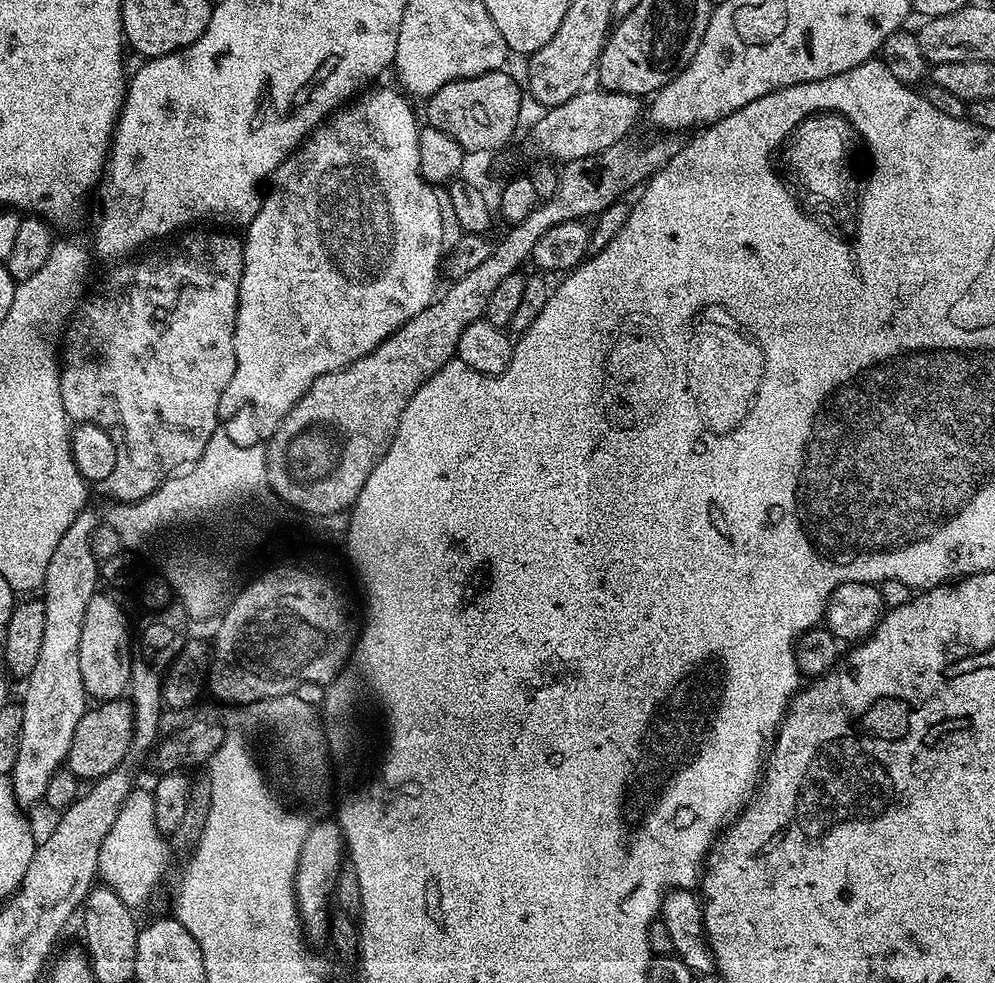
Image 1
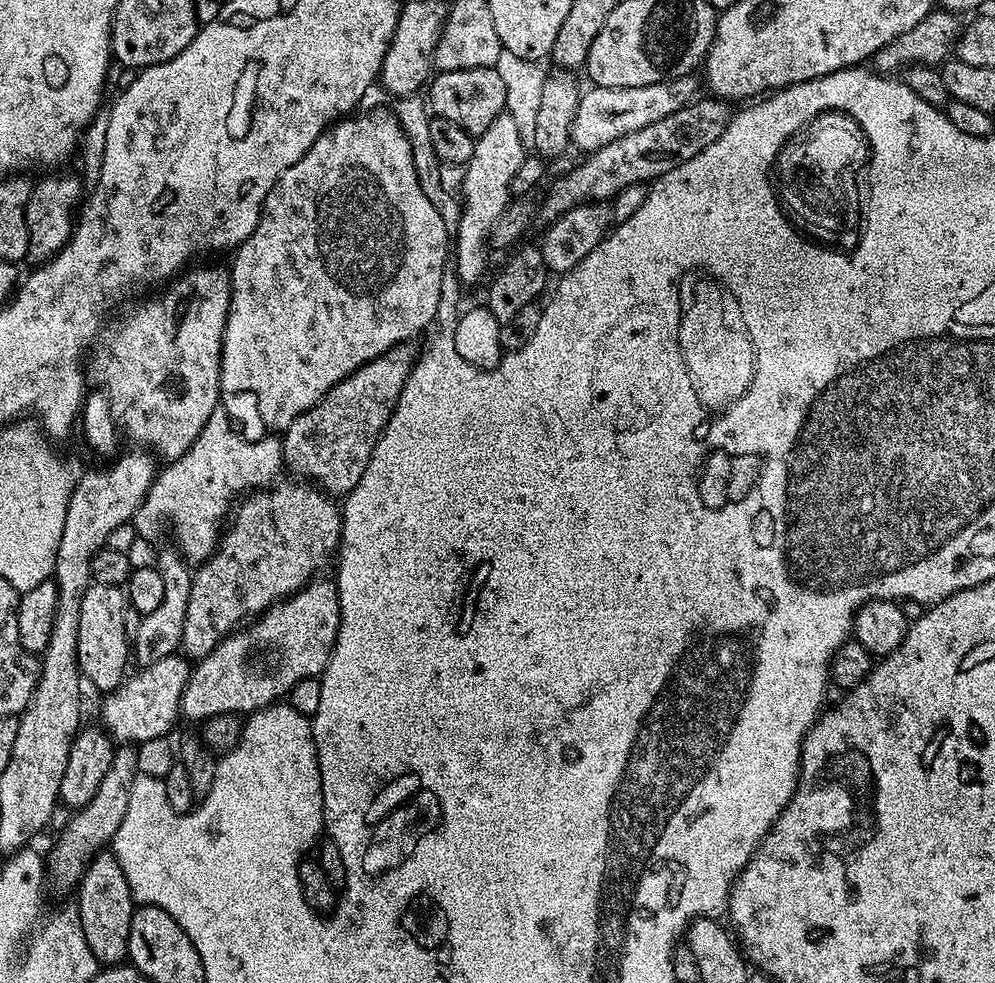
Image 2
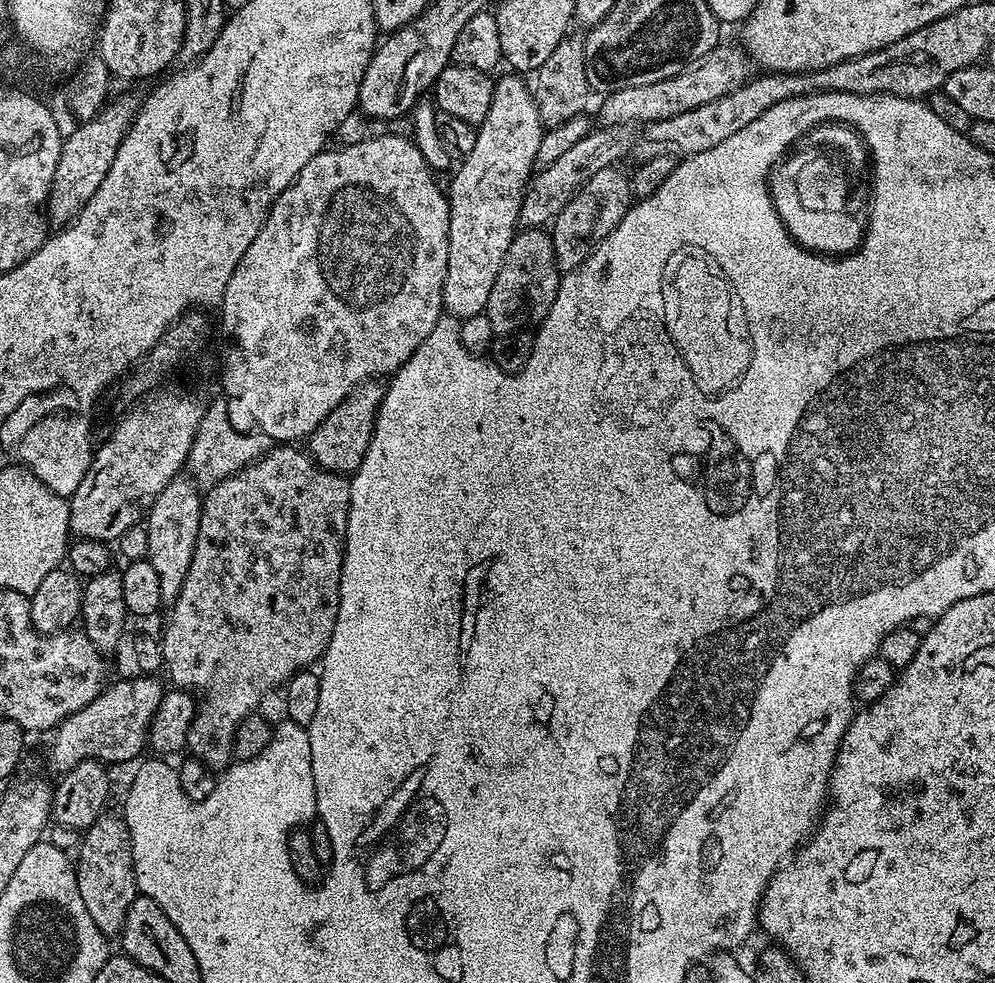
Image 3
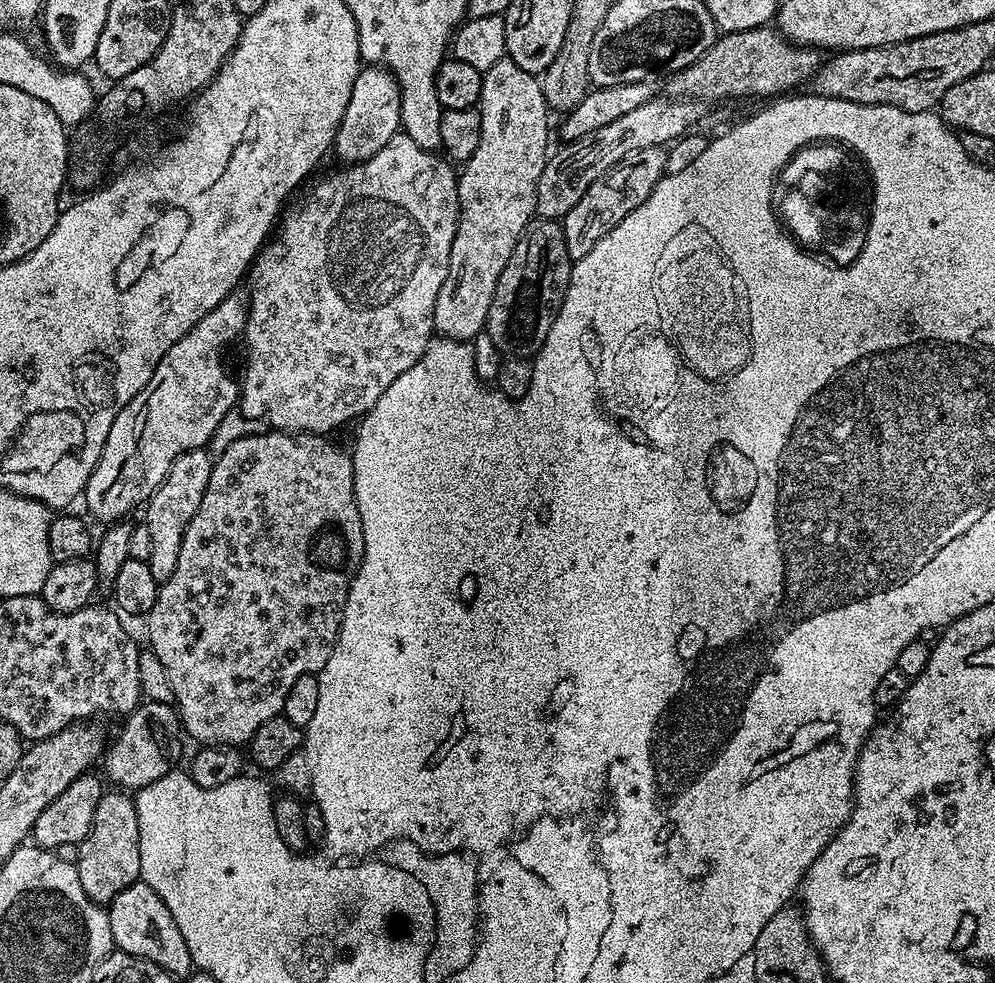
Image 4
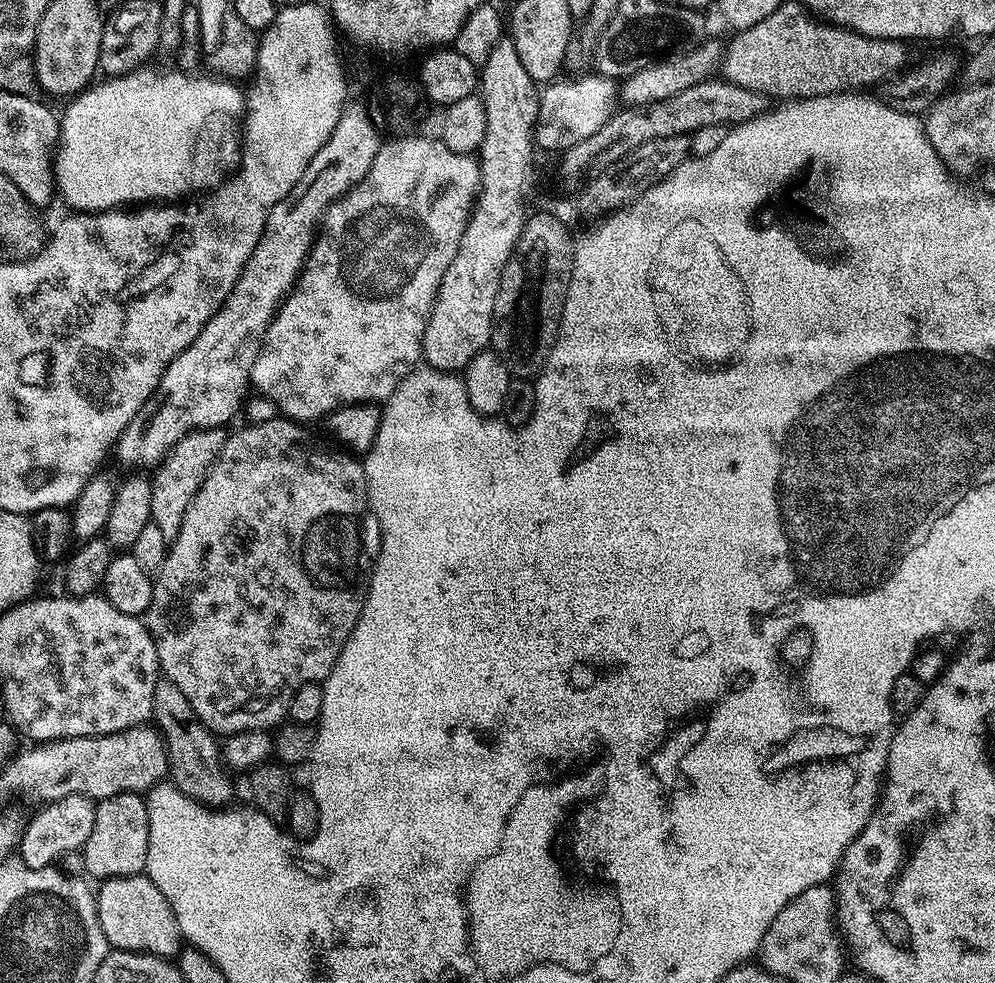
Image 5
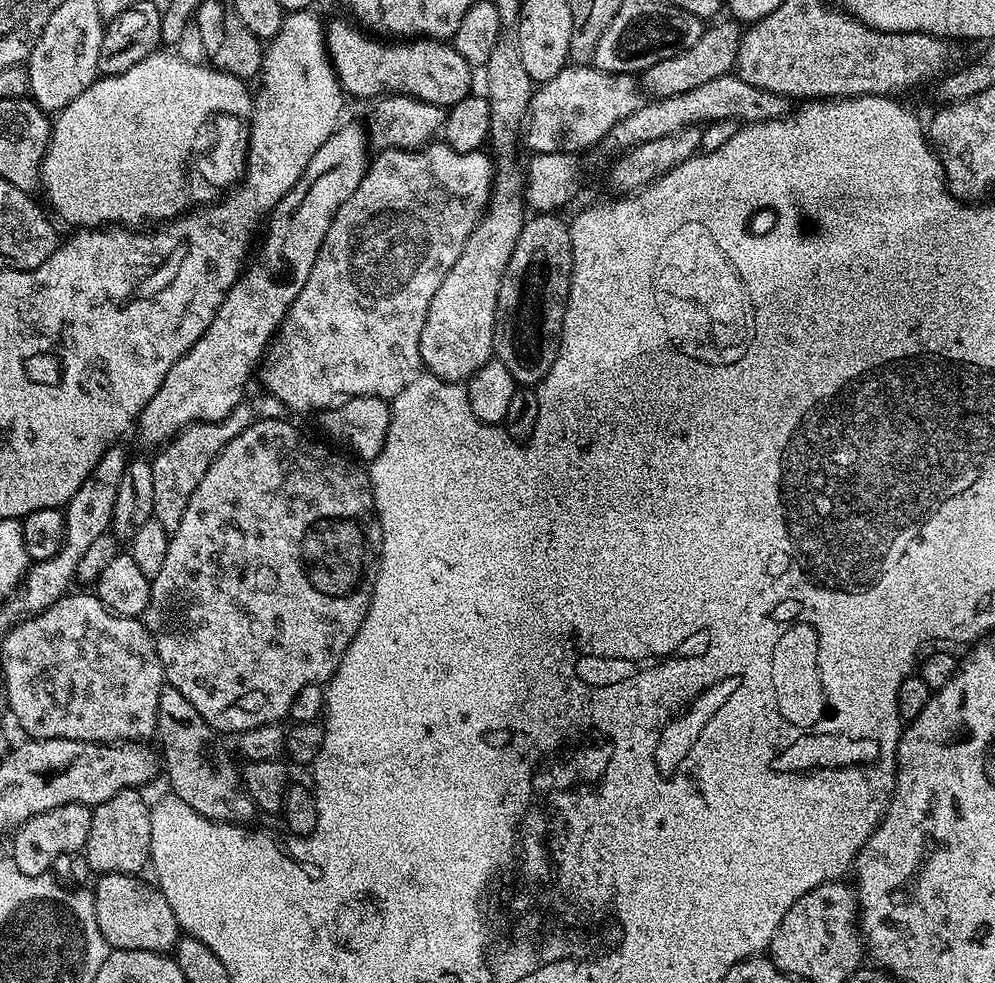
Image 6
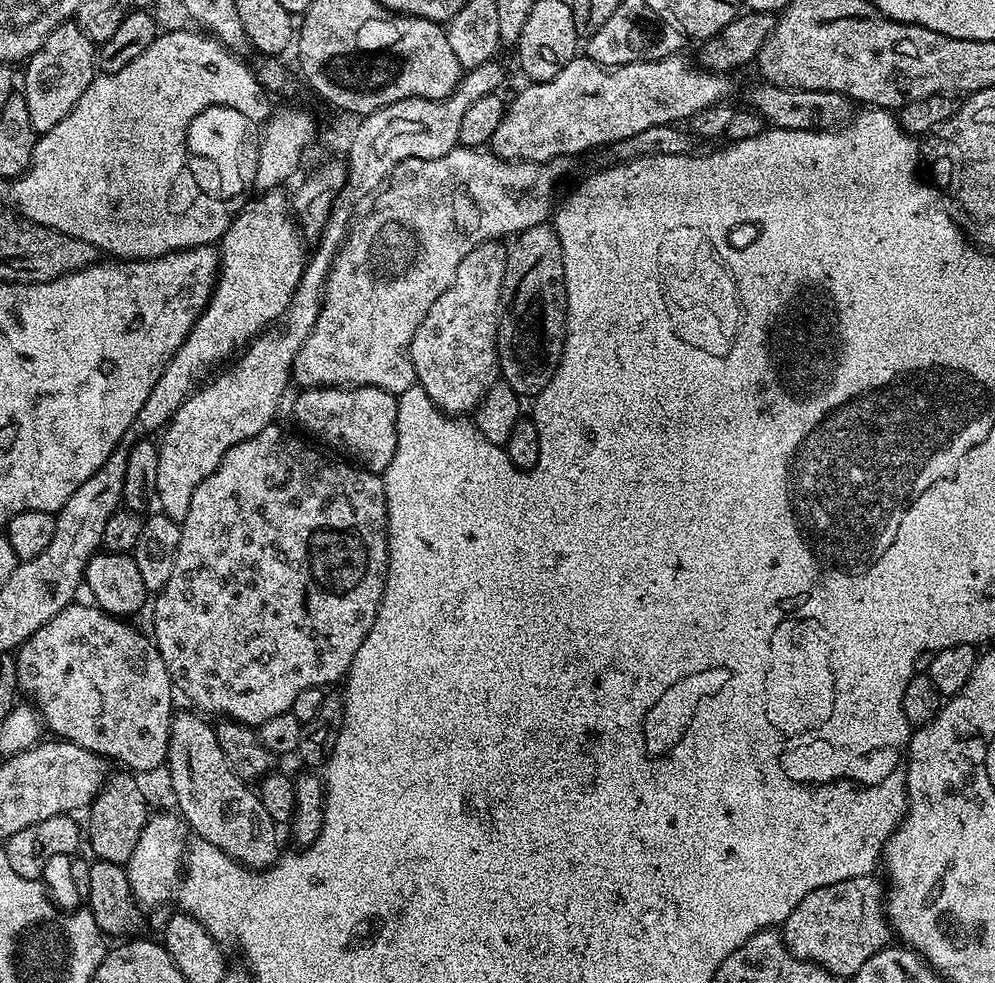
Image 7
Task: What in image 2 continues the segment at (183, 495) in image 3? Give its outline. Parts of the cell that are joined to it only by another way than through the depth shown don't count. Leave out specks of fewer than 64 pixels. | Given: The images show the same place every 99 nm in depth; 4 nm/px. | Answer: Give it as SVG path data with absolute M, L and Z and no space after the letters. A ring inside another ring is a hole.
M169 546L157 554L154 567L162 574L162 603L151 614L140 616L140 625L134 628L130 640L130 652L140 668L150 666L162 658L173 655L180 648L182 630L186 626L186 606L190 602L190 586L193 569L183 552Z

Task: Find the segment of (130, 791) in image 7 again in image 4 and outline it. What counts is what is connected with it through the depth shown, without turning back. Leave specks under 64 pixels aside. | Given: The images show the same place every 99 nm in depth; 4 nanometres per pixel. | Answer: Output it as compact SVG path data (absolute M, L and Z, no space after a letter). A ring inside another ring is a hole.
M124 790L105 791L98 802L98 810L94 810L94 822L90 826L90 834L86 834L84 841L79 844L80 853L75 862L78 870L78 882L82 882L82 890L94 903L107 906L112 903L126 886L140 880L140 851L138 850L138 810L135 799Z

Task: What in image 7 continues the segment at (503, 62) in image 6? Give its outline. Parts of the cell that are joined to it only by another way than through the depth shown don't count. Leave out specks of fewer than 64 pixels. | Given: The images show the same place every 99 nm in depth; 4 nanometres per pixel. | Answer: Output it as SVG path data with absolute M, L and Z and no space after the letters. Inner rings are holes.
M487 240L474 246L474 250L458 262L454 282L438 294L438 302L434 302L426 318L422 318L422 326L418 326L408 348L416 371L416 384L430 394L443 412L471 413L497 383L500 360L496 357L496 326L508 261L508 248L502 245L500 240Z

